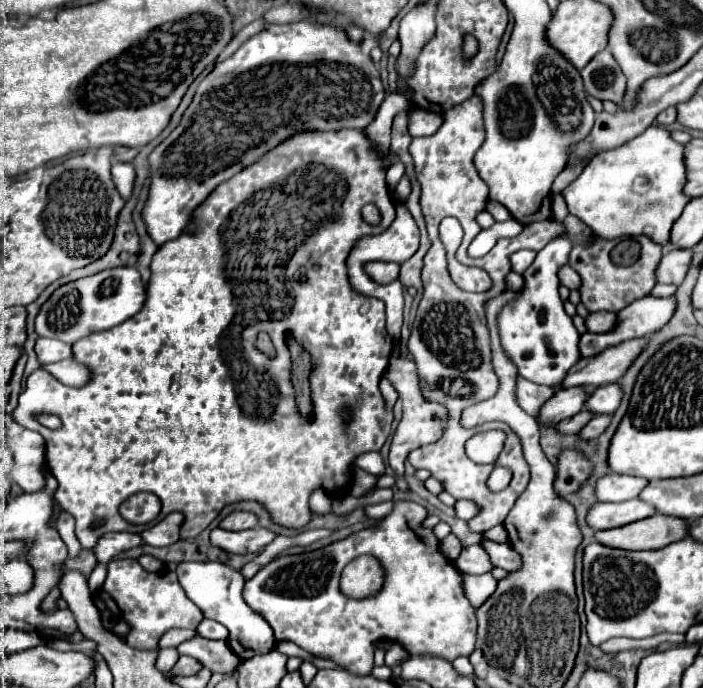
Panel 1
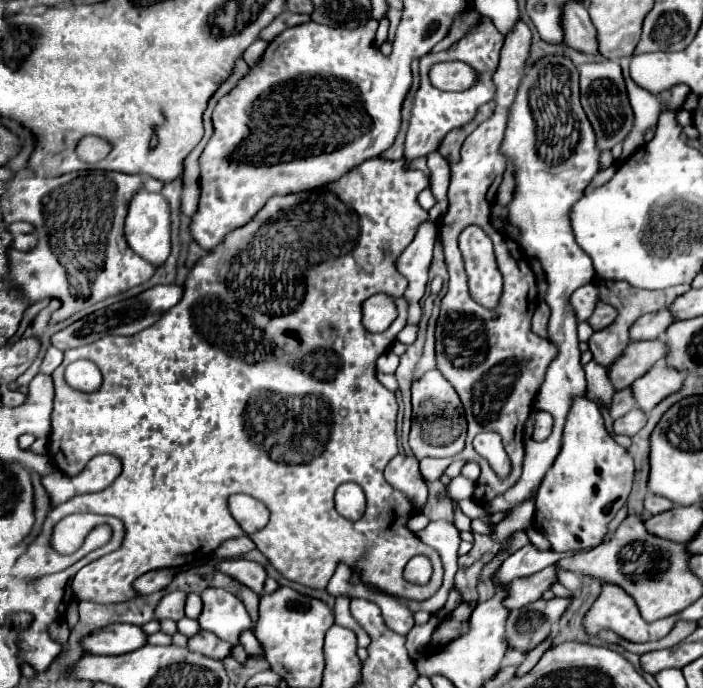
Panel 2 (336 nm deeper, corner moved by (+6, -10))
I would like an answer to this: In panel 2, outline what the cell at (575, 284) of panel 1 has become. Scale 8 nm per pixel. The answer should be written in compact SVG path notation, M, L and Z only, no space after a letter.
M598 303L596 309L594 309L594 313L592 313L592 317L588 319L588 323L592 325L594 331L602 331L602 329L606 329L606 327L612 325L612 321L616 319L616 315L618 313L616 313L616 309L612 305Z

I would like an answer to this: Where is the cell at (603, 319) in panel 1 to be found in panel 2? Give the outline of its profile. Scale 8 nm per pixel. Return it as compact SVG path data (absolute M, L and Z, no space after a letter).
M668 309L644 315L642 319L638 319L638 323L634 323L634 327L630 327L630 337L634 341L658 339L658 337L662 337L666 333L666 329L674 321L676 321L676 315L672 311L668 311Z

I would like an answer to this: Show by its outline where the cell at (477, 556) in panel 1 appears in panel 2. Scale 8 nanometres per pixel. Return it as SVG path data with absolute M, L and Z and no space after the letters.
M528 543L502 563L502 567L498 569L498 579L506 583L512 579L530 577L548 567L550 563L556 563L558 559L562 559L562 555L554 555L552 551L540 551L532 543Z

